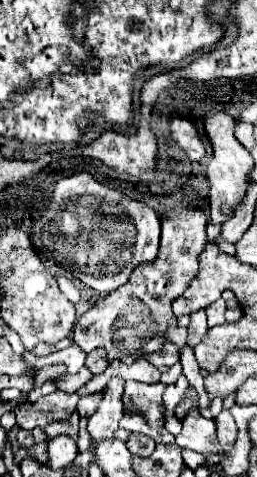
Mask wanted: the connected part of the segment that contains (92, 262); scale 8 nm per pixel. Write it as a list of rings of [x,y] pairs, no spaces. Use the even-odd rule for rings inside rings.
[[[86,171],[72,173],[56,183],[48,209],[40,219],[34,221],[32,227],[32,245],[44,259],[56,263],[60,269],[72,273],[84,285],[96,289],[102,295],[114,291],[124,281],[128,281],[130,273],[140,263],[152,261],[158,255],[158,241],[160,241],[160,217],[152,207],[120,193],[116,187],[100,183]]]

